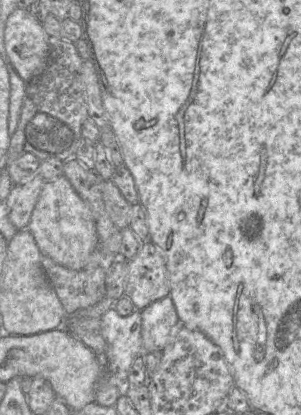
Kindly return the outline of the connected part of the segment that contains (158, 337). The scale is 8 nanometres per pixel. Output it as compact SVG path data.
M170 296L141 310L142 353L162 351L180 321Z

